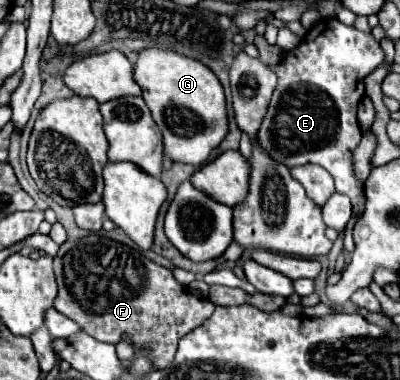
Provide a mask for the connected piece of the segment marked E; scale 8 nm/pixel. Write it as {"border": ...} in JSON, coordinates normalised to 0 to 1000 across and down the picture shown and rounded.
{"border":[[[805,47],[775,74],[765,100],[715,142],[710,163],[680,174],[695,195],[695,226],[640,353],[645,389],[720,442],[770,426],[815,442],[840,474],[840,505],[880,526],[880,568],[890,579],[905,568],[915,537],[910,479],[895,474],[880,432],[880,400],[905,363],[890,284],[910,253],[905,205],[955,163],[960,132],[930,89],[875,74],[845,47]]]}

